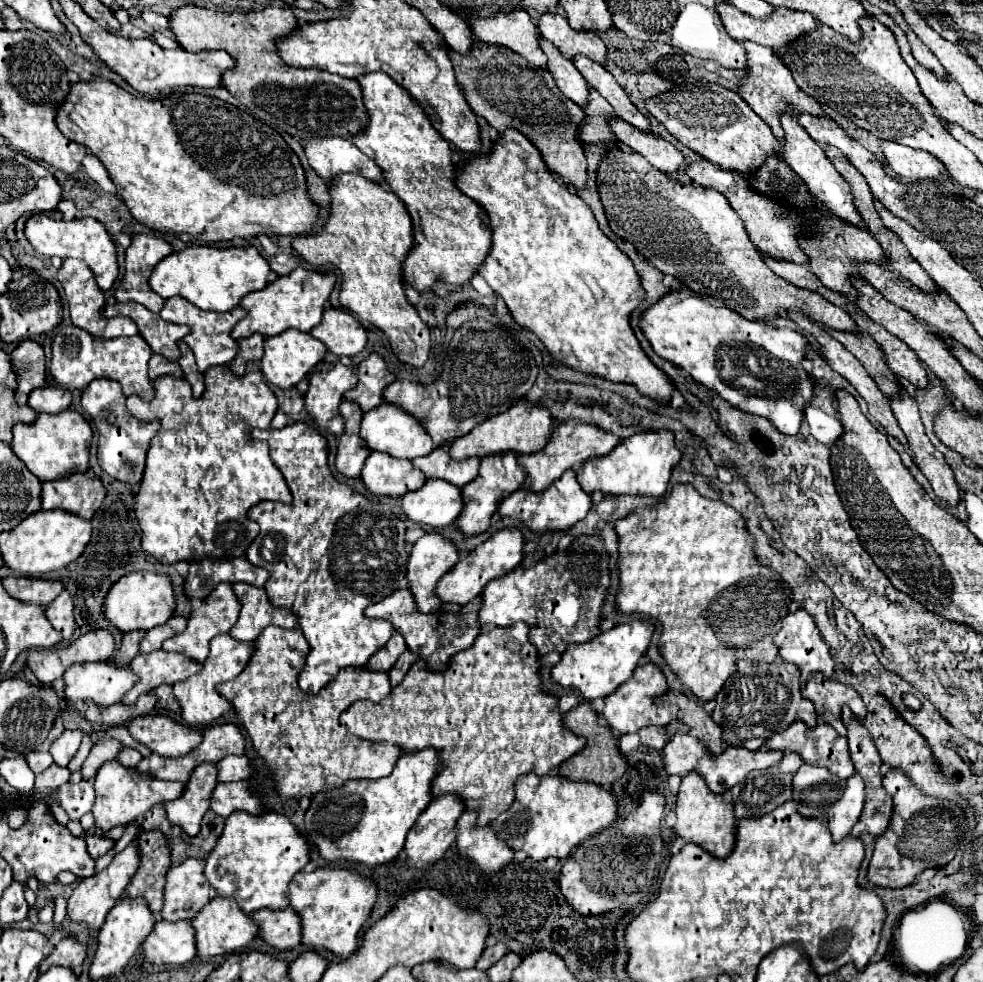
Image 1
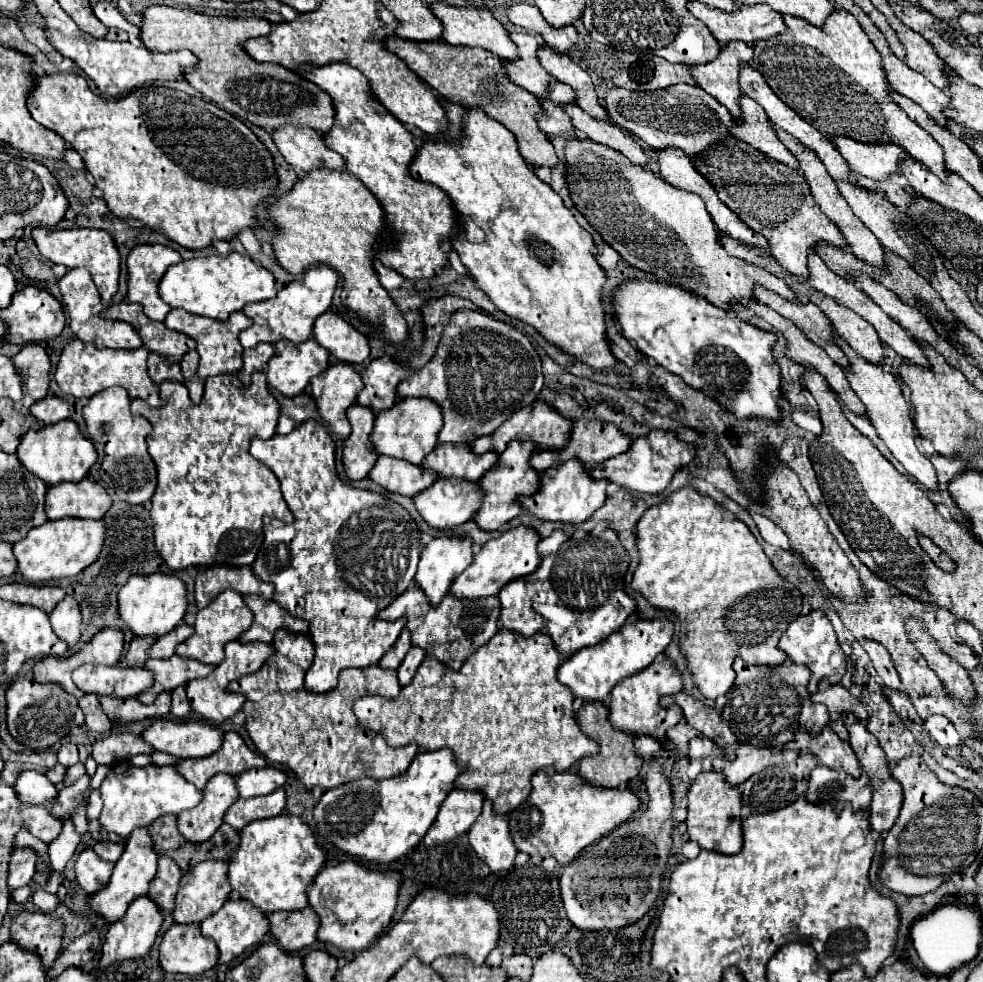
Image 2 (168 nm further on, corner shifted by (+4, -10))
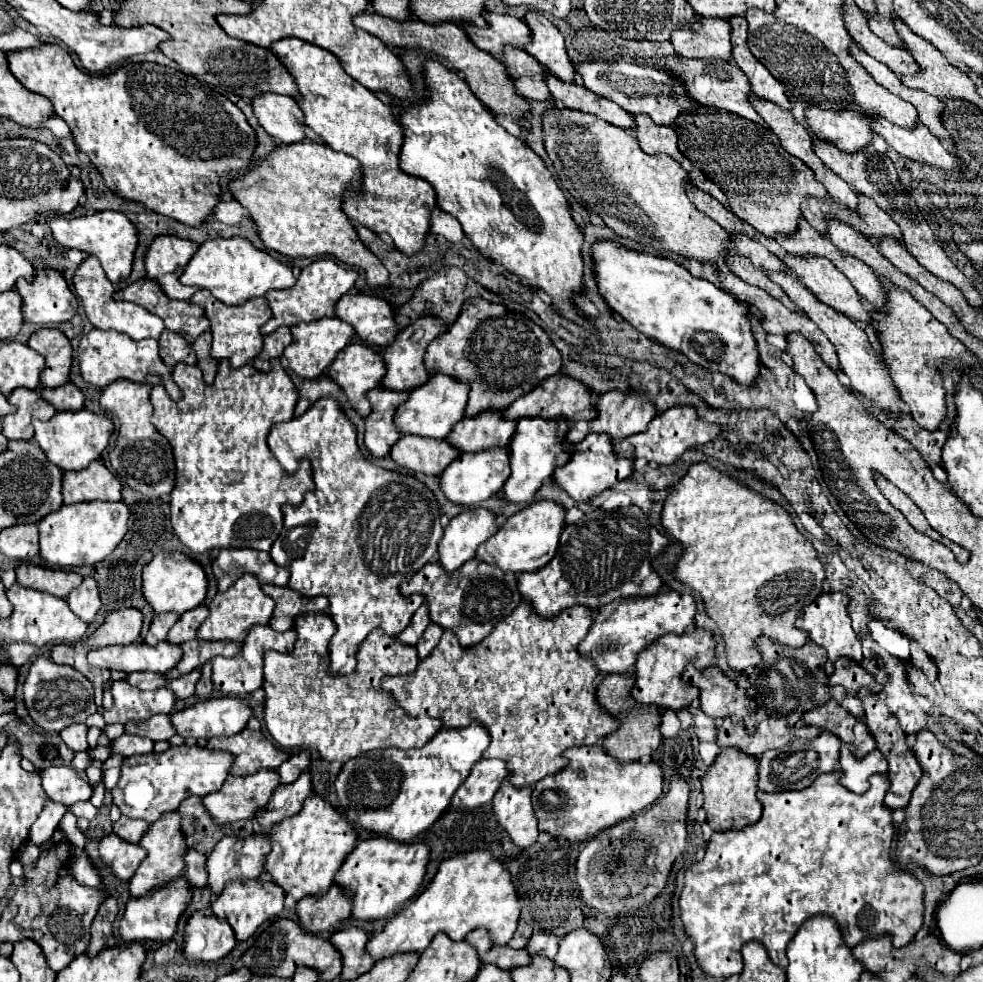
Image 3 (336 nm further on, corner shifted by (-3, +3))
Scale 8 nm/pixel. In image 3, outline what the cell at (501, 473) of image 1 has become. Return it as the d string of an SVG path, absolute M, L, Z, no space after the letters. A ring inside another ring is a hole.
M517 421L515 435L509 445L509 461L511 461L511 475L505 481L503 489L499 491L499 497L511 501L511 503L523 503L529 505L539 491L539 487L551 479L553 471L569 461L569 451L563 447L563 437L567 433L567 421Z

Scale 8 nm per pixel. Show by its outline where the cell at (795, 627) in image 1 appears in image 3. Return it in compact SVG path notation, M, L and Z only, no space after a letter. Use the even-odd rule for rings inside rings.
M825 593L821 597L817 597L809 607L803 609L803 613L799 615L797 619L797 627L803 629L809 639L813 643L817 643L819 647L825 647L827 649L827 675L833 673L833 663L839 659L839 657L847 657L855 663L861 661L861 643L851 627L851 619L847 617L847 595L843 593Z

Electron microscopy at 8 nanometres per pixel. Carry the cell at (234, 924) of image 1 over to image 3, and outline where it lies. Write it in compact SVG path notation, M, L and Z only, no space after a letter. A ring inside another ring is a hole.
M247 879L247 881L231 881L225 885L223 893L211 903L211 909L217 919L225 919L235 931L237 941L249 939L265 921L275 919L283 911L285 893L269 879Z

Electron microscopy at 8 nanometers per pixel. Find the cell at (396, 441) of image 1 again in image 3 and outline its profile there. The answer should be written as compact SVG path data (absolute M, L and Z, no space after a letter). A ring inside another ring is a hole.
M429 377L425 385L413 389L409 399L401 403L395 411L395 425L401 435L421 435L443 439L451 431L451 425L463 419L463 405L467 405L467 385L459 385L459 381L451 381L451 377Z

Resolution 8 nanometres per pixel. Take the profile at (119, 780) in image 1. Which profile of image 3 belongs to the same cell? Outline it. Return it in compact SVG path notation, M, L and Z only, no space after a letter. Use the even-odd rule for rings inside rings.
M169 747L163 753L131 755L121 763L121 777L113 787L113 803L121 809L123 815L131 819L143 819L147 823L155 821L159 813L175 811L181 801L187 797L203 797L213 791L219 791L225 777L229 775L231 755L223 751L209 751L205 747Z

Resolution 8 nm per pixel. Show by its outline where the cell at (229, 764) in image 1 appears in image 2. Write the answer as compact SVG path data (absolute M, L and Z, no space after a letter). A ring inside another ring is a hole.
M278 768L246 770L236 776L236 784L242 798L272 794L272 790L278 790L280 786L284 786L284 782L286 782L286 774Z

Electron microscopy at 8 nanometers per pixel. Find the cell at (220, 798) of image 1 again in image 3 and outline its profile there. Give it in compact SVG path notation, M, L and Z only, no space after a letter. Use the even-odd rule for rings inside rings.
M301 773L299 779L295 783L289 785L279 785L269 803L261 809L257 809L255 819L263 825L263 827L271 827L275 821L281 821L283 817L291 817L295 815L301 807L303 801L311 795L311 777L309 773Z

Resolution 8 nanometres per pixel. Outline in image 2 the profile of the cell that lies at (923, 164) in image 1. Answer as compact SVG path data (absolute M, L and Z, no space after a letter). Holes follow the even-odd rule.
M832 138L836 150L848 162L850 170L862 174L870 180L886 180L890 174L900 172L900 158L908 154L896 144L876 144L876 142L856 142L852 138Z

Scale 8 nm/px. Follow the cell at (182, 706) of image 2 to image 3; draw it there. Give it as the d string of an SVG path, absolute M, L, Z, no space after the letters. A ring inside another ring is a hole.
M205 663L205 665L201 667L201 677L199 677L197 685L195 685L195 695L201 697L201 699L205 699L205 697L211 697L211 693L213 693L213 683L211 683L211 663Z

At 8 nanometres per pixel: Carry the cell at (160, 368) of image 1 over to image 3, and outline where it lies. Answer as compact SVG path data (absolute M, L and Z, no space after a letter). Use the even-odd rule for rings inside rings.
M163 331L159 337L159 355L163 359L163 363L167 363L169 367L177 365L177 363L187 363L187 365L195 365L195 353L191 349L191 345L173 331Z

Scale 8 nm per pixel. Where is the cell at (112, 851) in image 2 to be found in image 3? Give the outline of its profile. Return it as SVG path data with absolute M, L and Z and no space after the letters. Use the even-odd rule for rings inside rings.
M121 817L117 823L113 823L113 833L119 835L121 839L129 841L129 843L137 843L139 841L139 833L143 833L143 829L147 829L149 823L145 821L135 821L129 817Z

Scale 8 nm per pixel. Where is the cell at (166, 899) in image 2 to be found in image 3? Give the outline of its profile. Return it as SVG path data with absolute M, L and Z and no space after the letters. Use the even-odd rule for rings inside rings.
M189 849L183 855L185 861L185 879L191 887L205 887L205 855L197 853L195 849Z

